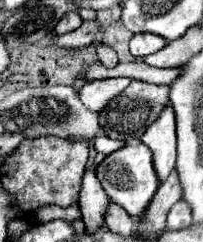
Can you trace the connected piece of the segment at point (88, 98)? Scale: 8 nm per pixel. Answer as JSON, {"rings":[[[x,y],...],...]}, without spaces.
{"rings":[[[107,78],[107,80],[93,80],[85,82],[83,88],[79,86],[79,98],[85,106],[93,112],[101,112],[111,98],[121,94],[129,86],[131,78]]]}

